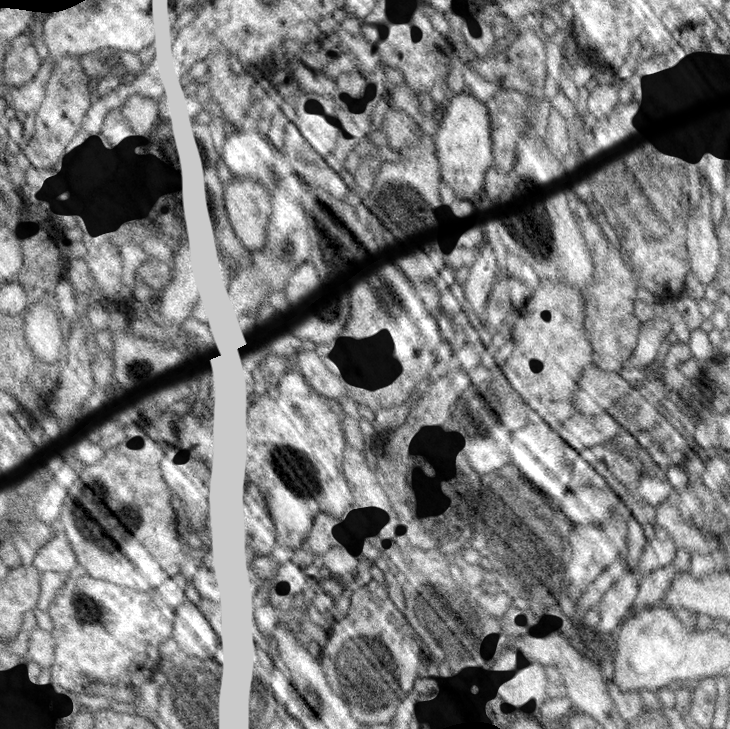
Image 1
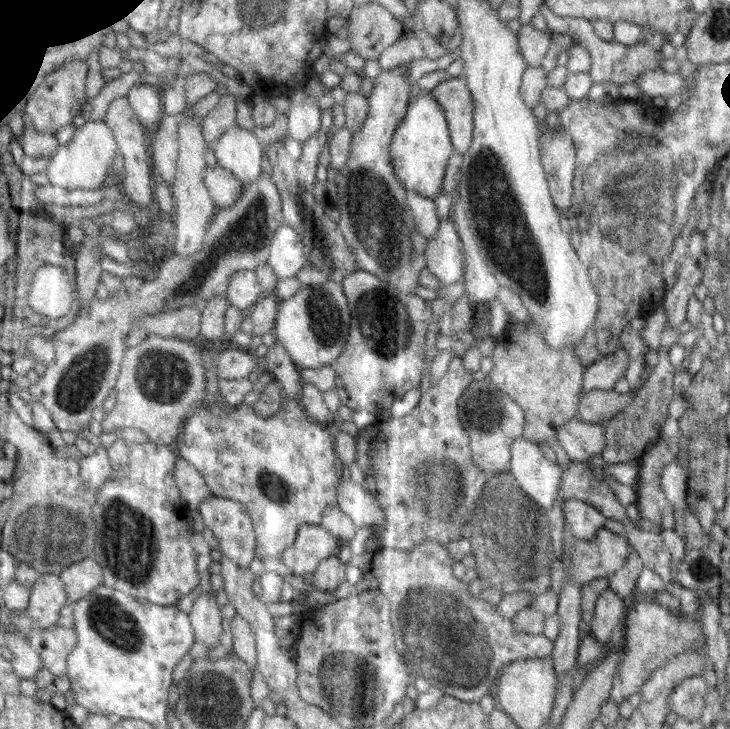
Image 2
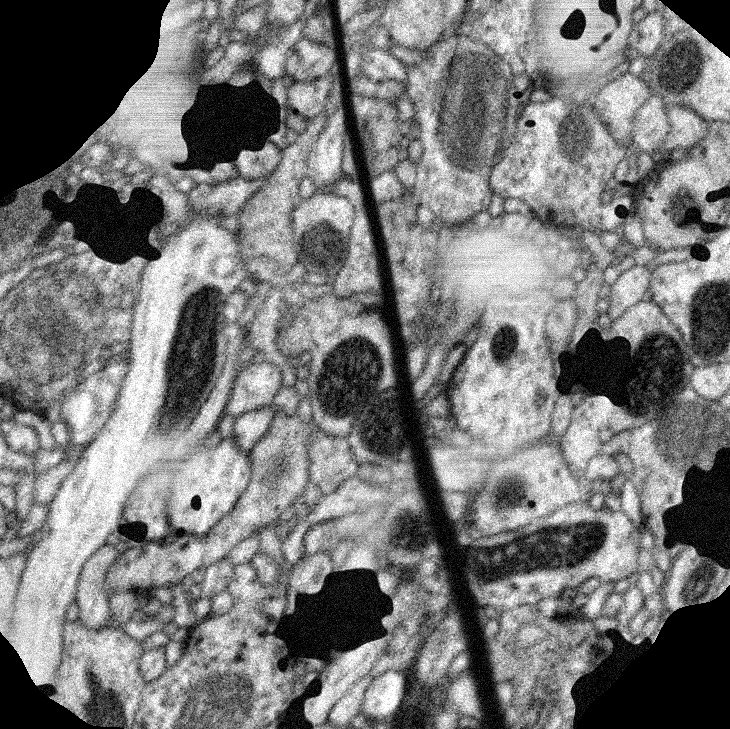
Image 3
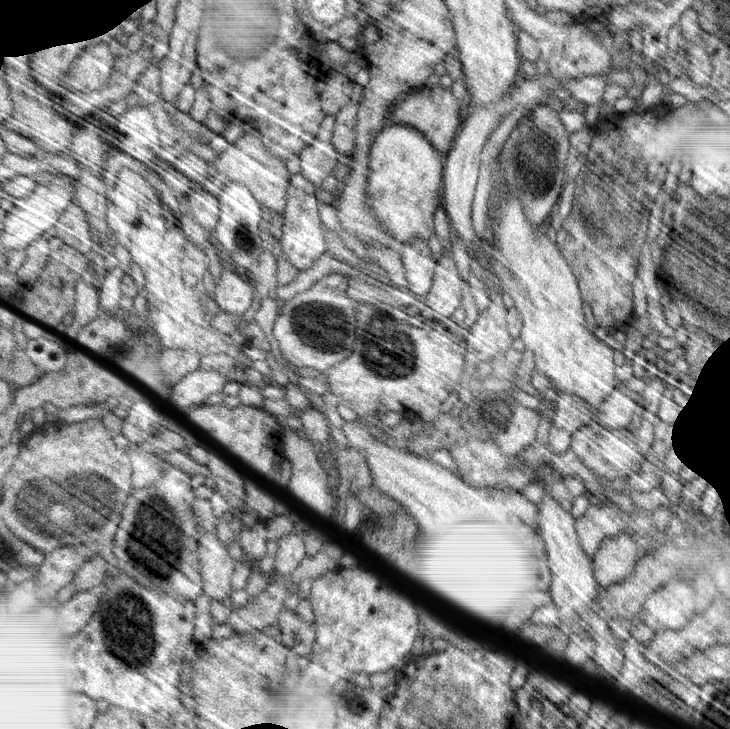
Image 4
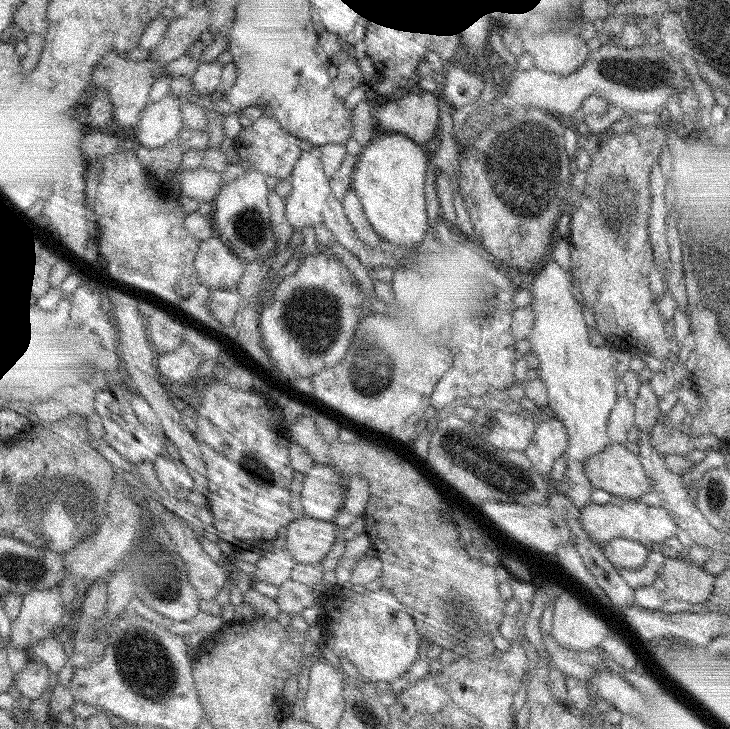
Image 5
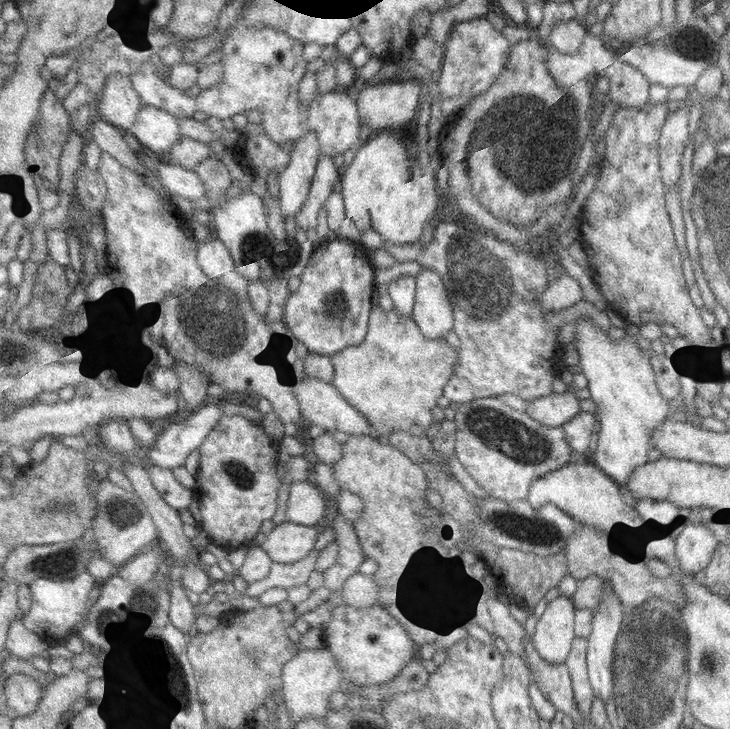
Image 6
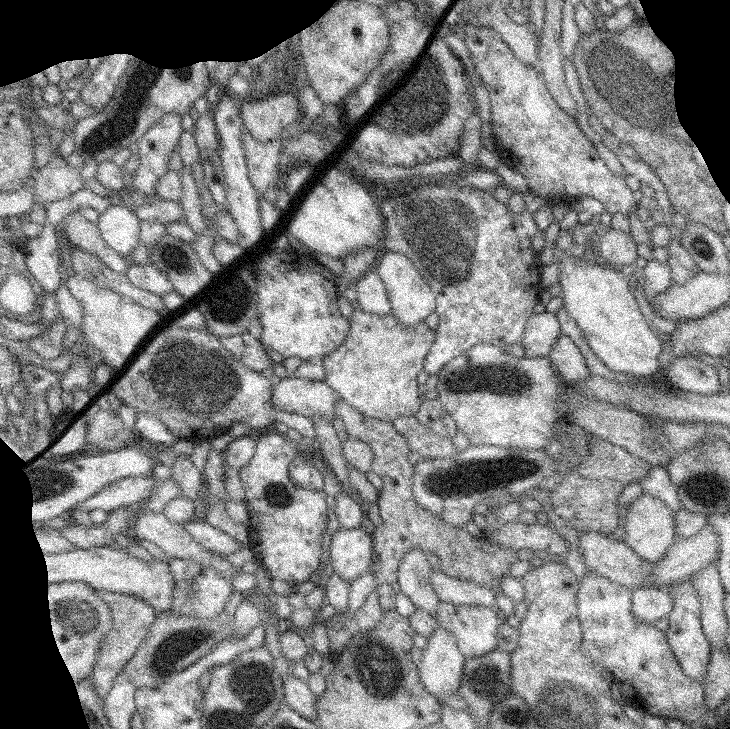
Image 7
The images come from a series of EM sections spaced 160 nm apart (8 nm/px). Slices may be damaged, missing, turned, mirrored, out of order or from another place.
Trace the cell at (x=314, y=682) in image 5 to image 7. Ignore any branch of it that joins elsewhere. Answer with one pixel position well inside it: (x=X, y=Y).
(x=443, y=666)

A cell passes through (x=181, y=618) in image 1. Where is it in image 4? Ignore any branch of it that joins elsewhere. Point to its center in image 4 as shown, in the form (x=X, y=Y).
(x=218, y=569)

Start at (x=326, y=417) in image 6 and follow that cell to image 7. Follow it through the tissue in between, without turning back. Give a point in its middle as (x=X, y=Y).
(x=310, y=398)

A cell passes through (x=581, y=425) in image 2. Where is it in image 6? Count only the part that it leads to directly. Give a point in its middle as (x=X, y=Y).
(x=680, y=441)

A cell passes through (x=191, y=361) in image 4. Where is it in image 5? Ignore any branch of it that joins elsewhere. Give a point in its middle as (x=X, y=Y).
(x=166, y=335)

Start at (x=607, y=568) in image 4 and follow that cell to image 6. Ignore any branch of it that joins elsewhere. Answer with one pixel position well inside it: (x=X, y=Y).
(x=660, y=514)

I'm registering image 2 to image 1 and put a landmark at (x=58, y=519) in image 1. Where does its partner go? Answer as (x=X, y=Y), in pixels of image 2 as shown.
(x=78, y=526)

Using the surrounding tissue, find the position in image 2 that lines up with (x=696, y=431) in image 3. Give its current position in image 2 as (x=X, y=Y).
(x=64, y=535)

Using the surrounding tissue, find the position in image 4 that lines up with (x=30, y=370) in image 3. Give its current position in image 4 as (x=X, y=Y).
(x=609, y=148)

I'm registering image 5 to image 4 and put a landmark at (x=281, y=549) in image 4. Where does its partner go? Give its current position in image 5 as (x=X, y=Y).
(x=270, y=567)

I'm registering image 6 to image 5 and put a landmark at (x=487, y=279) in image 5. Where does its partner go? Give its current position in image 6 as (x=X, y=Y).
(x=485, y=261)

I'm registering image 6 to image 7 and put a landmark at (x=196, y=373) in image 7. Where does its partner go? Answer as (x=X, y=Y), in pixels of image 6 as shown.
(x=215, y=308)

